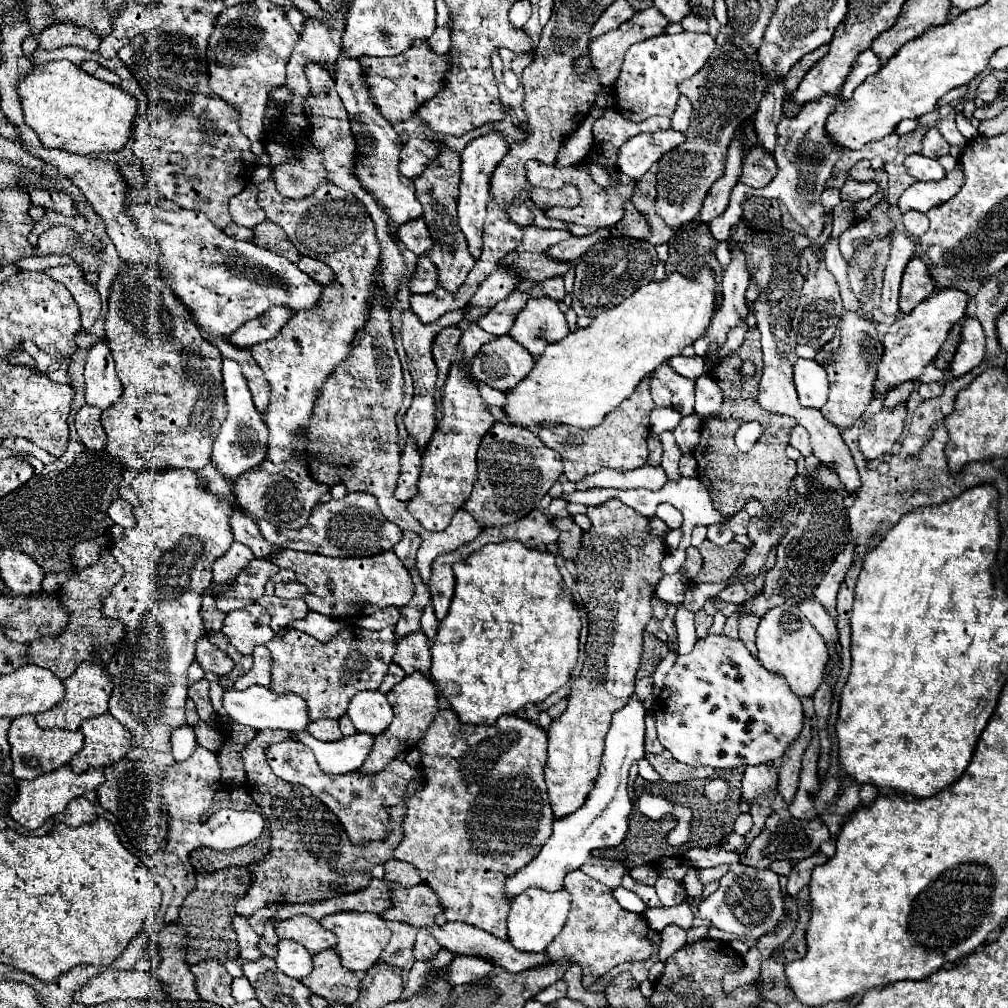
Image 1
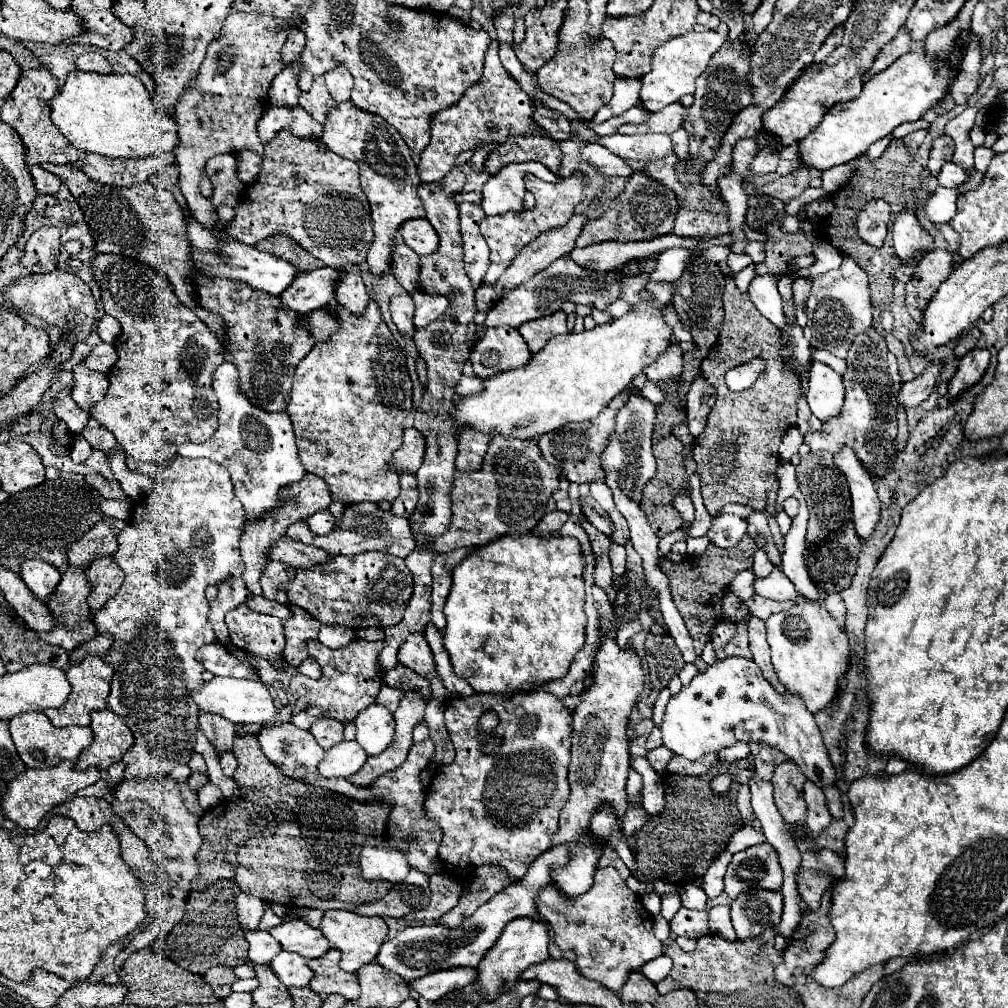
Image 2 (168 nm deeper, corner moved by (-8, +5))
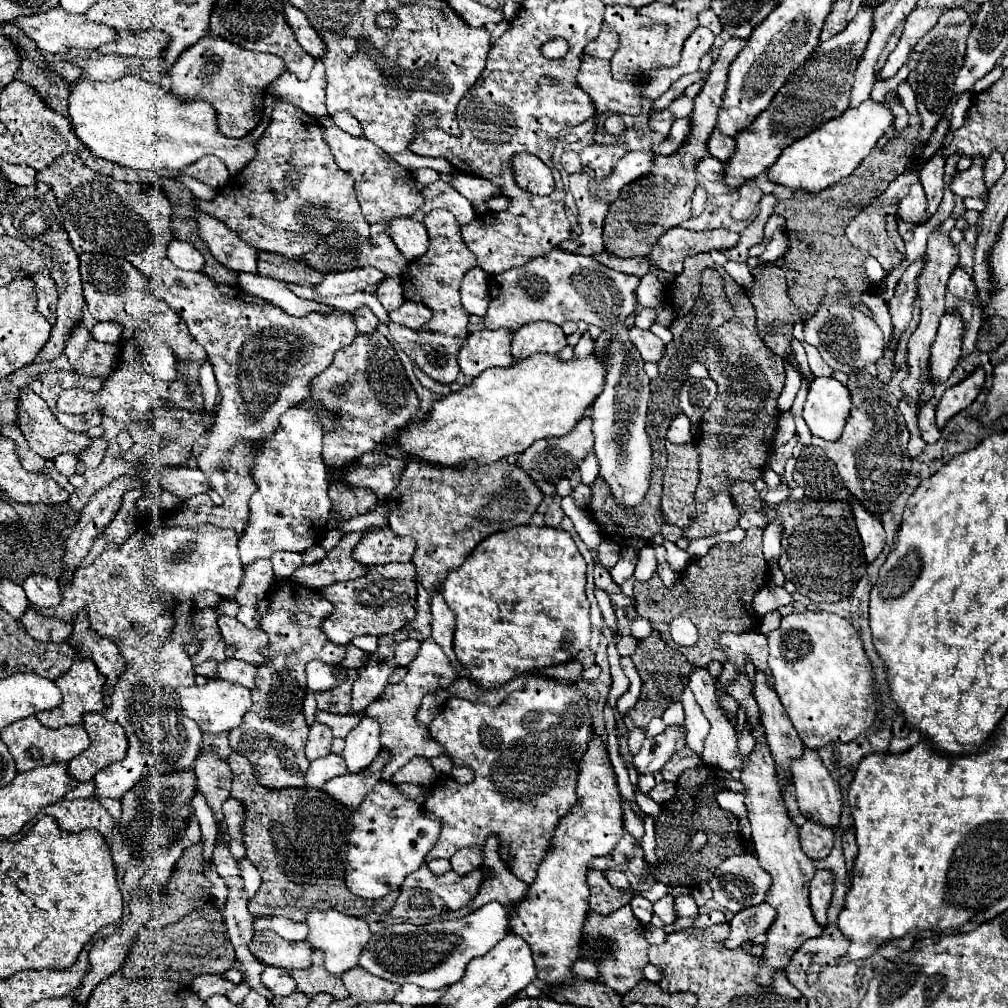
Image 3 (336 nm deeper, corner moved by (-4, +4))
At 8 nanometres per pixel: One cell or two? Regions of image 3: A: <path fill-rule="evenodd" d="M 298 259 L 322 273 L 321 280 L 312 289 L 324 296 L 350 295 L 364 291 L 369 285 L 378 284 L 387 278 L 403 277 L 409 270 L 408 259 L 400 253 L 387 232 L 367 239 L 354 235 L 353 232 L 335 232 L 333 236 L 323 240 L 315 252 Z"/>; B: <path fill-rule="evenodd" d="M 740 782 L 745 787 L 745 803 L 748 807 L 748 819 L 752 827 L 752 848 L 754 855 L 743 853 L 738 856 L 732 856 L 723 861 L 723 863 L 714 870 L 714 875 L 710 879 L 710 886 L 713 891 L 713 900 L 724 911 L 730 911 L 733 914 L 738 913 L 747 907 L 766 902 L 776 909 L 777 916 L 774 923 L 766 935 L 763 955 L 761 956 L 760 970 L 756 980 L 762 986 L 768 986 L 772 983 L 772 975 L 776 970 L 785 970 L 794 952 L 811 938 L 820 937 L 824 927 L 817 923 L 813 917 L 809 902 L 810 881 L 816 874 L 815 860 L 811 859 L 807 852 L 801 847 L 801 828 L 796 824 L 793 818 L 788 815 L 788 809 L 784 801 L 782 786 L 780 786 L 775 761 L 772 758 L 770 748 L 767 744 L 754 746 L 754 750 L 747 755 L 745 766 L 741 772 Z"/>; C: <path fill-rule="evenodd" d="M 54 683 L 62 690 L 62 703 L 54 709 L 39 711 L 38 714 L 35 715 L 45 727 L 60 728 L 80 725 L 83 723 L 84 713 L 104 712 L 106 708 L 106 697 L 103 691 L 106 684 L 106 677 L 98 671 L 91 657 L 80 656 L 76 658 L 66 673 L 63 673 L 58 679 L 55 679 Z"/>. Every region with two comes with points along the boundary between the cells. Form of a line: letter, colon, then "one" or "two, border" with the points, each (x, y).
A: two, border (322, 274), (329, 270), (347, 270), (369, 265), (377, 268), (386, 278)
B: two, border (753, 855), (771, 877), (771, 884), (764, 899), (765, 901)
C: one

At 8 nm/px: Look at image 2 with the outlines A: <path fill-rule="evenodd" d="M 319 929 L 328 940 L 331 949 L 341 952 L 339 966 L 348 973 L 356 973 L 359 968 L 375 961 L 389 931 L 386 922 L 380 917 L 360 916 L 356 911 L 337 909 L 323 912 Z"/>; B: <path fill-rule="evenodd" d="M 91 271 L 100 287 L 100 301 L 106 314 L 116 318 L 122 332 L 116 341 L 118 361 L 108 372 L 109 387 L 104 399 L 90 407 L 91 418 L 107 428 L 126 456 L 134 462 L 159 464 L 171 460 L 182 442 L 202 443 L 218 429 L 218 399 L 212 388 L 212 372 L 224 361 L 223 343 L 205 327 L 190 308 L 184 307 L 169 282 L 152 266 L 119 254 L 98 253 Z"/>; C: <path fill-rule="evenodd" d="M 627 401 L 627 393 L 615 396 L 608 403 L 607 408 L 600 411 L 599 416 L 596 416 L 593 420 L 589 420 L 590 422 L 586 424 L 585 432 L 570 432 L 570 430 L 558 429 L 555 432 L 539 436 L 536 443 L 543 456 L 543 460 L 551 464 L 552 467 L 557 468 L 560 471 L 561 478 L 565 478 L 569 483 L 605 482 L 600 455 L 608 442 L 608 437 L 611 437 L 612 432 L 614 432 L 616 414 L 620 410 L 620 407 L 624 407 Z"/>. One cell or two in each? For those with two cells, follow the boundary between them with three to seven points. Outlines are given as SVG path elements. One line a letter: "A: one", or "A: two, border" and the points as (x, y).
A: one
B: one
C: one

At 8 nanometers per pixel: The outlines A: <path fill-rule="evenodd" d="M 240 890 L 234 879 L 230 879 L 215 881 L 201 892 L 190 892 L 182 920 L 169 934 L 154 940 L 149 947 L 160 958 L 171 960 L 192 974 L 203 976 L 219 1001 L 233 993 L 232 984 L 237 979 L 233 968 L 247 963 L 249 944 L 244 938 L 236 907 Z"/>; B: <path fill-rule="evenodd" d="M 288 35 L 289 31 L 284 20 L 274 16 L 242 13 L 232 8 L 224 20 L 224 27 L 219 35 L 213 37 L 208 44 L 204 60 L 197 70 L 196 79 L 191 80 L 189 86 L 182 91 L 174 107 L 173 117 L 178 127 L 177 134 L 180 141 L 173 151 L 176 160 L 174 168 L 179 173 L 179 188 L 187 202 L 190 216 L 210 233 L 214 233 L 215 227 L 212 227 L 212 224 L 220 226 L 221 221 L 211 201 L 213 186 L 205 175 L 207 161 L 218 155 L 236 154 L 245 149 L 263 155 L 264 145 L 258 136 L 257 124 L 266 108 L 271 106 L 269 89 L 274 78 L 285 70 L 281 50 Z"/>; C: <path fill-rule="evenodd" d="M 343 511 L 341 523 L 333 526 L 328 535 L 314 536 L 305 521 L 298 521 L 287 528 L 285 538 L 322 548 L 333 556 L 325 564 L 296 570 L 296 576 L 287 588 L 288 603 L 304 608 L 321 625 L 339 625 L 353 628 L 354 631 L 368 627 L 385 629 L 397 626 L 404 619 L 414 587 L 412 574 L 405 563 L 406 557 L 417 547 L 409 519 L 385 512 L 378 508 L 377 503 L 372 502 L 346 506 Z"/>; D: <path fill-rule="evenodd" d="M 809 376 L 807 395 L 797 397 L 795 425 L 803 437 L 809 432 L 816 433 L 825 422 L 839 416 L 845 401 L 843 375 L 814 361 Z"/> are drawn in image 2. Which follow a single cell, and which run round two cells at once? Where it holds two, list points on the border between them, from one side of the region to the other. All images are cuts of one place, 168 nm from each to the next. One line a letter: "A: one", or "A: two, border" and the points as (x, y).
A: two, border (232, 968), (224, 965), (213, 965), (203, 975)
B: one
C: two, border (333, 556), (336, 554), (353, 555), (355, 553), (375, 550), (404, 559)
D: two, border (805, 397), (804, 399), (811, 413), (822, 425)

